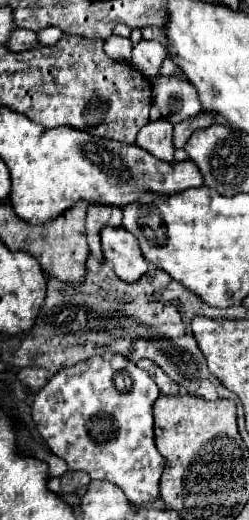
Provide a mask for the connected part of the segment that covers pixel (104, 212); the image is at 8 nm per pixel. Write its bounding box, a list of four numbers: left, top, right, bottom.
[87,203,121,259]

